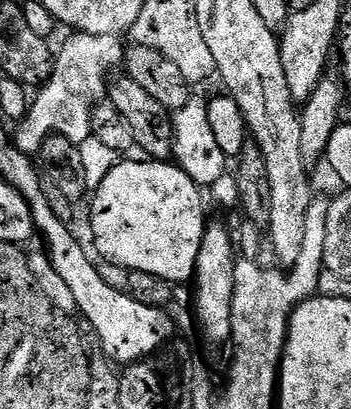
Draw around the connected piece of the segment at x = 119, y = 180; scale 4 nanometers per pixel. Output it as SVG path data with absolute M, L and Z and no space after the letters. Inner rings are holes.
M126 158L115 164L114 169L102 179L100 186L93 189L94 205L90 208L90 232L94 235L93 251L102 255L101 259L107 264L115 264L116 266L124 266L128 270L140 270L144 274L152 274L161 280L170 281L171 285L178 286L181 280L189 281L195 274L197 266L197 254L200 252L202 239L205 236L208 227L206 220L206 212L202 209L203 189L196 182L192 182L192 178L183 169L179 168L174 162L155 162L149 158L141 158L142 160L130 160L134 158Z

